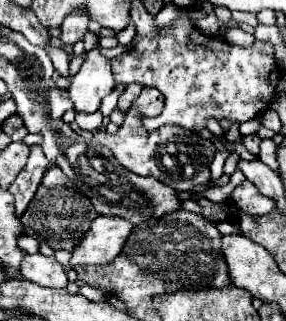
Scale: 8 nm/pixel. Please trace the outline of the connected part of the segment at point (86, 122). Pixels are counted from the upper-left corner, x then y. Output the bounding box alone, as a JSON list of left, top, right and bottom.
[77,110,103,130]

